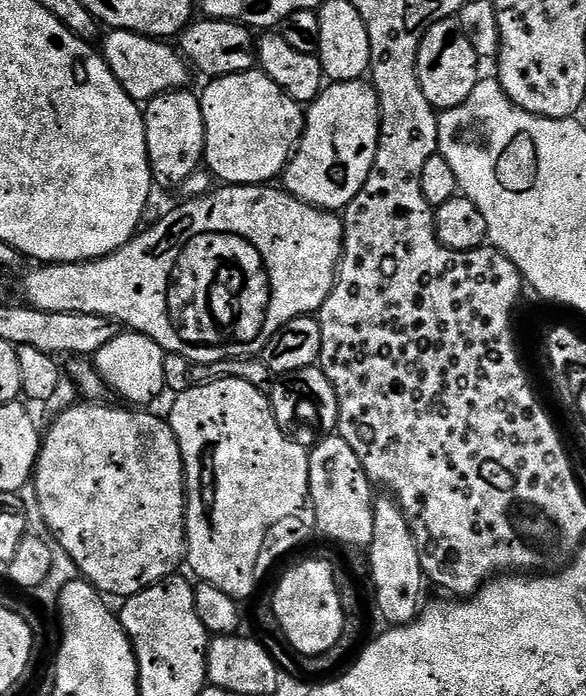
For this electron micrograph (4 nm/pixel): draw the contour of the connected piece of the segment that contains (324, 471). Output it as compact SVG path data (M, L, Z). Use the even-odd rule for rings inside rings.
M328 434L325 440L311 449L310 496L316 515L316 532L336 544L349 544L352 548L367 550L374 538L374 485L369 480L358 454L338 434Z

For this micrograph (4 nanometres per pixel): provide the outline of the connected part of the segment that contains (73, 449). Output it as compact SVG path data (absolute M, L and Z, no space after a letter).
M77 402L67 408L61 416L51 421L48 432L43 433L40 445L40 457L36 460L34 487L38 506L42 510L42 518L47 531L70 554L76 563L77 573L88 583L93 584L105 597L120 596L127 598L146 590L159 580L167 580L177 571L179 564L186 560L186 485L184 482L184 463L180 447L176 441L174 430L163 415L151 416L148 412L131 412L128 408L107 408L104 402Z

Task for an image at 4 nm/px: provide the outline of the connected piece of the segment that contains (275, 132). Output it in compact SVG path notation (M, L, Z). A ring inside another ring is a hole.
M262 70L239 72L229 76L209 79L204 92L199 93L202 118L206 130L204 143L204 164L217 181L225 185L259 184L267 185L281 175L292 159L300 136L304 133L305 109L294 98L290 98Z

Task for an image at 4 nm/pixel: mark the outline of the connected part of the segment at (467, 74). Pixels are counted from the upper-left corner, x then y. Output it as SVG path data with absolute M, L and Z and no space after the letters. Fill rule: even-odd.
M455 19L440 20L428 28L428 33L422 38L418 50L416 77L422 86L422 94L426 94L426 102L430 102L433 108L443 110L466 102L466 98L470 98L470 90L474 90L474 86L482 79L480 67L482 67L480 57L476 55L474 46L470 46L466 34L462 34L459 23Z

